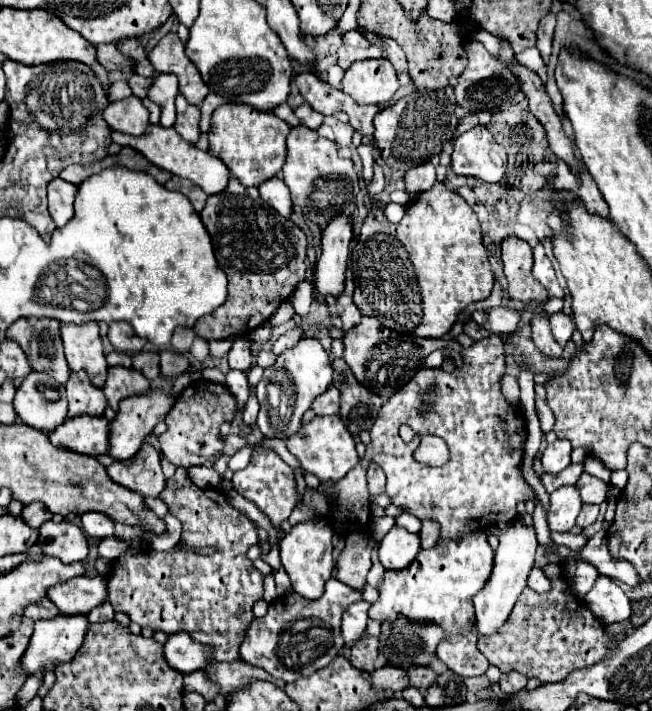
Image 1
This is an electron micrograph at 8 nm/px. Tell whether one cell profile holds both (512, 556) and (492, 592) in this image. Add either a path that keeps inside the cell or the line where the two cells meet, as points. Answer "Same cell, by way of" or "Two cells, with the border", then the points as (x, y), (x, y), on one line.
Same cell, by way of (504, 574)

